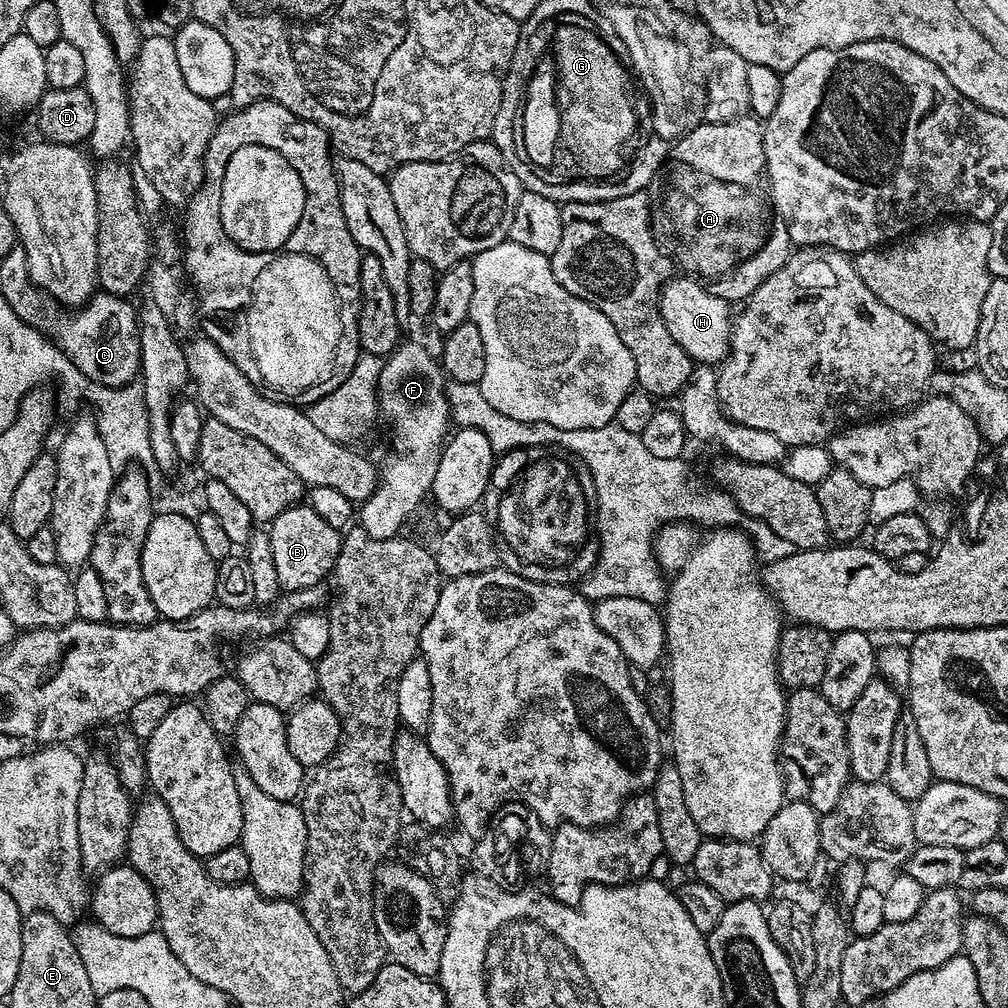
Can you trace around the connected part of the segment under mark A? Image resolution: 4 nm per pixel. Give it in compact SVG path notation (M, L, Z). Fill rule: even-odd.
M679 162L670 164L658 180L660 197L650 204L652 236L665 257L675 267L685 268L685 273L696 278L725 276L764 244L770 227L769 209L766 204L764 209L753 189L702 176Z

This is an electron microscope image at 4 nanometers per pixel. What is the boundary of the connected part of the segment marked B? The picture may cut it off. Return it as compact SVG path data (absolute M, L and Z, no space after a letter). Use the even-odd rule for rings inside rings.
M293 506L282 510L267 525L270 546L274 553L274 567L278 569L278 582L285 593L301 592L323 585L336 567L342 539L341 529L330 526L311 506Z

